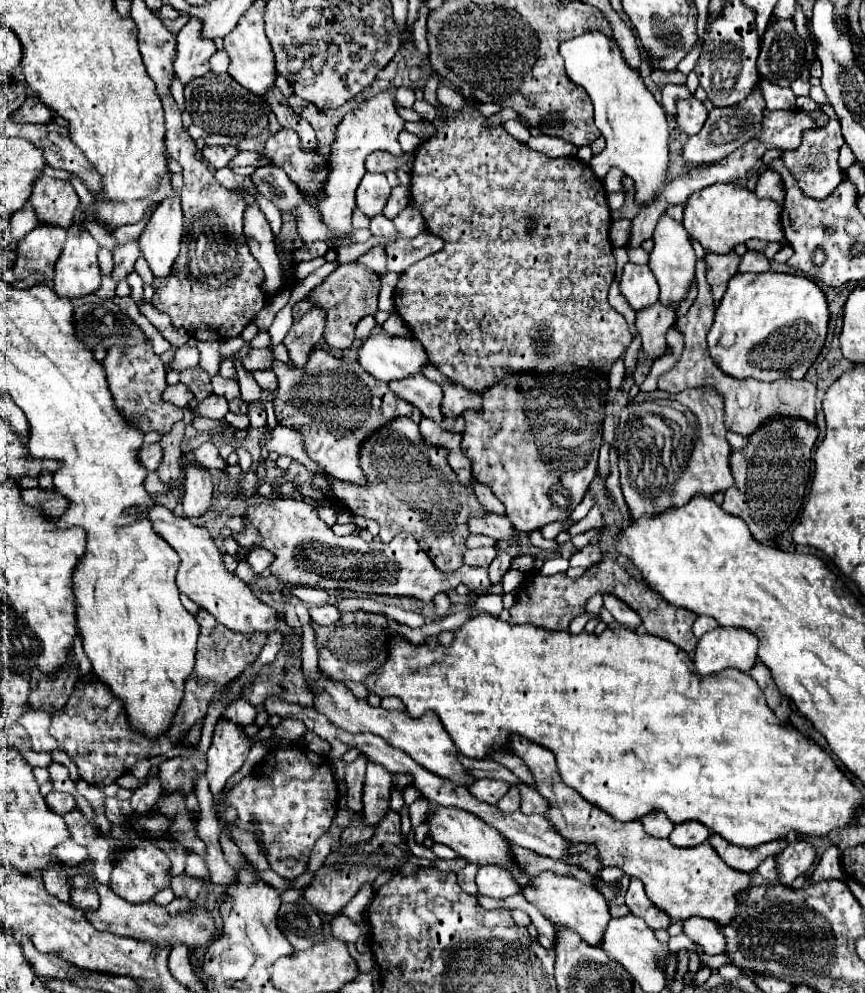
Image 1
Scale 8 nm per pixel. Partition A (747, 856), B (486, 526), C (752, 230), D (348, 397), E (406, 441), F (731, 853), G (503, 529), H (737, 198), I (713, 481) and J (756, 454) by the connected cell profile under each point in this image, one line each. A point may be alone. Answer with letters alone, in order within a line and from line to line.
A F
B G
C H
D
E
I
J

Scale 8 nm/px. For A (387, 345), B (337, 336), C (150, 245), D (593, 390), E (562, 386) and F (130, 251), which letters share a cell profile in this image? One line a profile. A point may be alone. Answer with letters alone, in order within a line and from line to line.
A
B
C
D E
F

